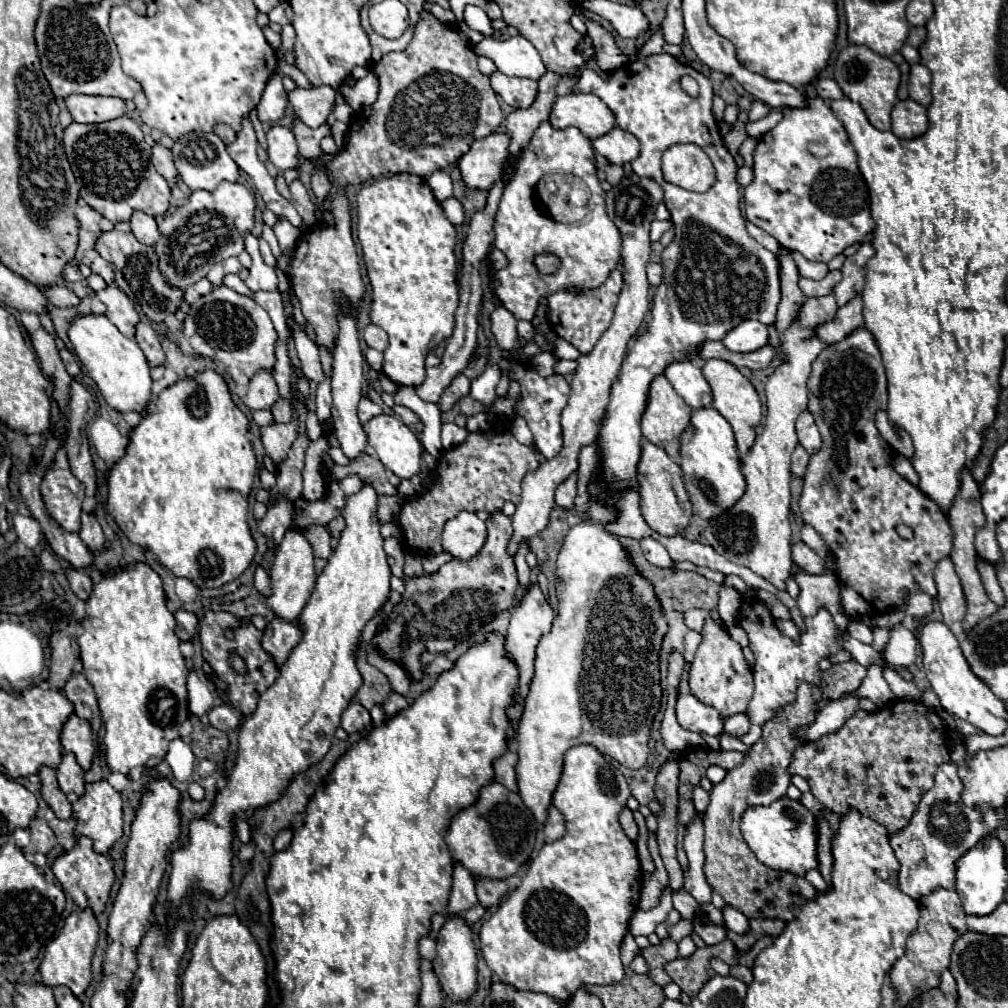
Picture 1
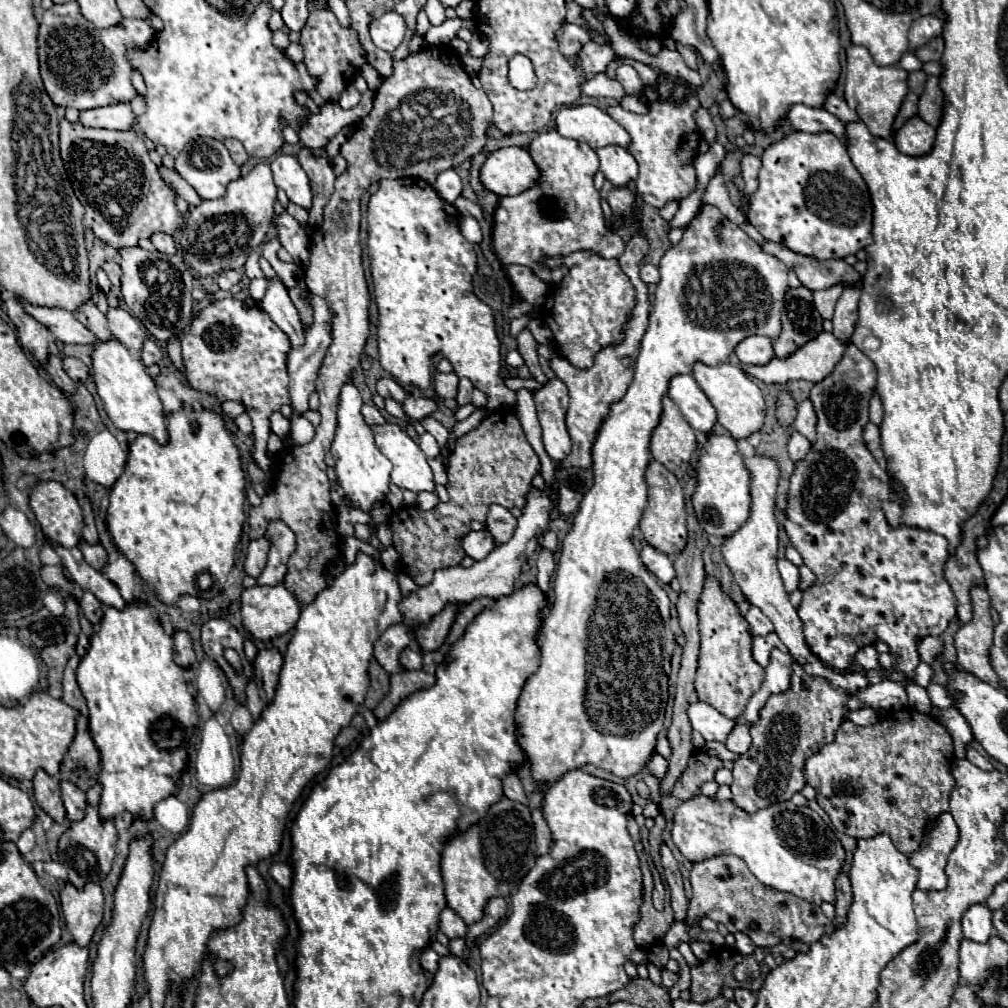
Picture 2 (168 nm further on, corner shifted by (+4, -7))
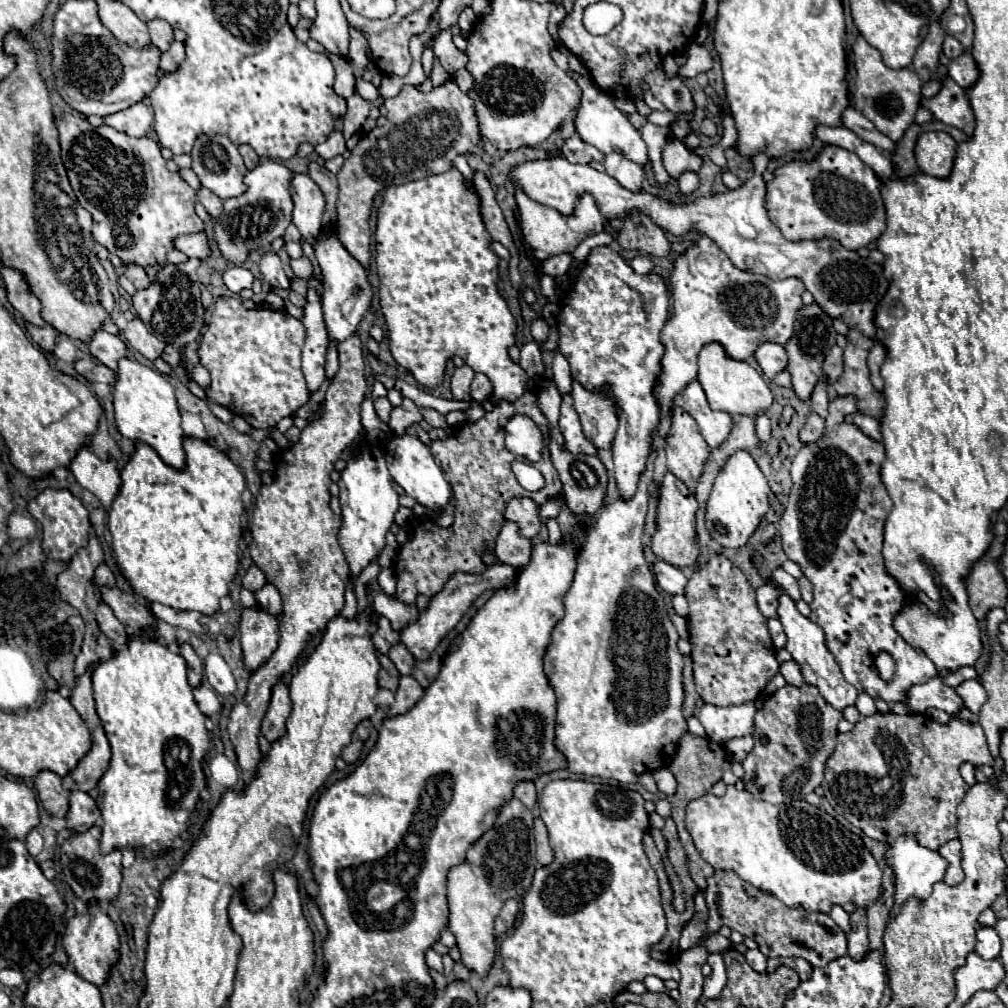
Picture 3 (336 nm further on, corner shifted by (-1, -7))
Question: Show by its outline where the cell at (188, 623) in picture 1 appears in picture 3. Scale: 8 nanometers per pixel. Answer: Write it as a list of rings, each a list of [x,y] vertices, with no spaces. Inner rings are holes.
[[[183,644],[179,654],[183,656],[185,664],[187,664],[187,678],[189,678],[189,684],[193,688],[197,688],[201,682],[203,682],[203,662],[201,658],[195,654],[195,650],[189,646],[189,644]]]

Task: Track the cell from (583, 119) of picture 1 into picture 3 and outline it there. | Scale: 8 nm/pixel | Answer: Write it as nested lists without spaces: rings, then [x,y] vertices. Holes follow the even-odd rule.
[[[559,49],[553,50],[552,57],[557,66],[577,82],[582,92],[581,104],[579,104],[579,108],[577,108],[577,120],[575,120],[577,134],[579,134],[587,144],[593,144],[595,148],[599,148],[603,154],[621,152],[625,158],[633,160],[635,164],[645,166],[645,164],[649,162],[647,146],[645,146],[641,134],[639,134],[639,132],[635,130],[635,126],[629,122],[627,114],[623,114],[623,112],[613,104],[613,100],[611,100],[605,92],[601,92],[589,78],[583,78],[583,76],[579,76],[576,72],[571,71],[567,57]]]

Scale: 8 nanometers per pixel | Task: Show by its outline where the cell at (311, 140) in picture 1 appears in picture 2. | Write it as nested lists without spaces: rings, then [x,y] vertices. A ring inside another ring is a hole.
[[[300,148],[298,152],[298,162],[304,168],[304,172],[310,178],[312,186],[312,208],[310,212],[310,226],[318,228],[322,224],[322,212],[324,206],[328,204],[332,192],[334,192],[334,172],[332,166],[326,158],[314,156],[310,148]]]

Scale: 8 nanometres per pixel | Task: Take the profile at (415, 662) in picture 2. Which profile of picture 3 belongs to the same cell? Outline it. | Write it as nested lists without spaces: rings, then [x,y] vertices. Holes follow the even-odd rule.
[[[393,644],[391,650],[387,652],[387,656],[393,660],[393,664],[397,666],[397,670],[401,674],[411,674],[411,670],[415,666],[415,658],[409,654],[409,650],[403,644]]]

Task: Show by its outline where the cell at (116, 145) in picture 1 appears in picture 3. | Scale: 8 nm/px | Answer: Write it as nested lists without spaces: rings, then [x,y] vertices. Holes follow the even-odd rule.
[[[65,114],[57,122],[61,158],[67,168],[69,182],[75,190],[79,204],[93,216],[91,236],[97,244],[105,246],[111,254],[119,256],[125,266],[163,266],[167,252],[173,250],[173,240],[181,234],[203,232],[205,224],[195,214],[195,190],[181,178],[181,174],[169,172],[167,162],[161,156],[161,148],[151,138],[131,138],[111,126],[91,126],[83,116]]]

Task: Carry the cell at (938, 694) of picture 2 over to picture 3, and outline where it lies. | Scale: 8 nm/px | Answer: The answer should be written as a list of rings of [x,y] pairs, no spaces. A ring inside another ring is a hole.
[[[965,680],[961,686],[955,688],[957,694],[963,698],[965,706],[973,712],[973,714],[979,714],[979,708],[985,704],[985,700],[989,698],[983,684],[979,680]]]

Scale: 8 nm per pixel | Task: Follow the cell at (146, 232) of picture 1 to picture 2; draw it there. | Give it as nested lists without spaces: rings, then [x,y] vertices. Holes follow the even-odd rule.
[[[162,232],[152,234],[152,236],[150,236],[150,242],[152,242],[154,248],[156,248],[158,252],[162,252],[162,254],[176,254],[176,252],[178,252],[178,250],[176,250],[176,242],[174,242],[174,238],[172,238],[170,234],[162,234]]]

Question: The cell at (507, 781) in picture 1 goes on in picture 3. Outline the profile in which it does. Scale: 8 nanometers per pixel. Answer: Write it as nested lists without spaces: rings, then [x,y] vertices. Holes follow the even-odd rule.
[[[519,782],[519,784],[515,786],[513,796],[519,798],[527,808],[533,808],[535,802],[537,802],[537,794],[535,794],[535,786],[533,786],[533,782]]]

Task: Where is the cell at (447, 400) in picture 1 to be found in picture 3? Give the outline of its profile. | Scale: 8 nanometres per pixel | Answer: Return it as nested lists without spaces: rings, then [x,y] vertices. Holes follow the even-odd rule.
[[[475,374],[473,382],[471,382],[471,398],[483,402],[489,398],[491,392],[493,392],[493,386],[491,386],[489,378],[485,374]]]

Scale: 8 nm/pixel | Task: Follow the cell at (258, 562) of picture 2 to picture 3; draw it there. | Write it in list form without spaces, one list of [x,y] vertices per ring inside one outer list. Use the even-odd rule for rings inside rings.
[[[253,564],[249,570],[247,570],[247,574],[243,576],[243,588],[247,588],[249,592],[257,592],[259,588],[263,588],[265,586],[265,574]]]

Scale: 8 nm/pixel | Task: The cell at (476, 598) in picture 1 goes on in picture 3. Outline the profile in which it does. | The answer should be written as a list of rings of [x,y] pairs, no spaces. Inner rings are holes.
[[[527,496],[513,498],[507,504],[505,518],[519,524],[521,534],[525,538],[535,538],[541,530],[541,518],[539,518],[539,504]]]

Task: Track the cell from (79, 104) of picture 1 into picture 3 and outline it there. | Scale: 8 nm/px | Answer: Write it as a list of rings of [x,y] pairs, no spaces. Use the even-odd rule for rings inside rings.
[[[137,102],[135,106],[121,110],[119,114],[111,114],[105,118],[105,124],[109,124],[111,128],[125,132],[129,136],[141,138],[151,130],[153,124],[153,110],[149,106],[145,106],[143,102]]]

